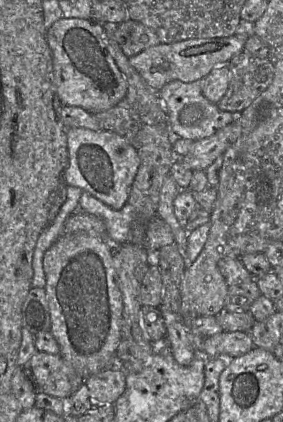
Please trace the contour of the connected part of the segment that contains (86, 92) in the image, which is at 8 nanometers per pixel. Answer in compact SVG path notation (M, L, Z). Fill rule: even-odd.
M62 17L46 30L60 102L79 106L92 114L112 108L127 94L126 80L104 42L104 23L108 22Z

